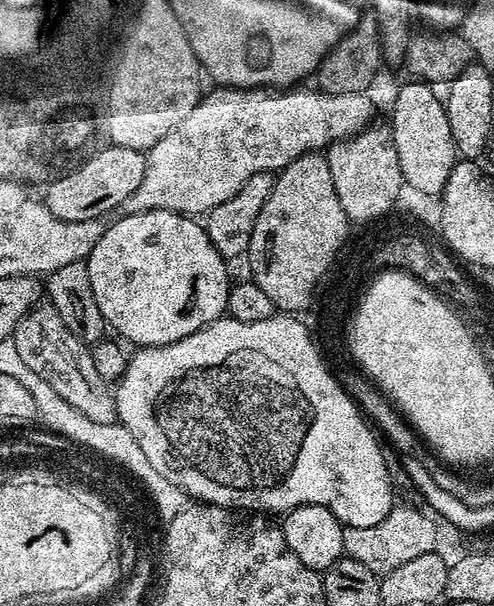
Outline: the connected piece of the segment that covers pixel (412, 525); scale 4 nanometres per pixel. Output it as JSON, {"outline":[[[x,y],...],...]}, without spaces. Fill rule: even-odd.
{"outline":[[[399,505],[377,524],[353,526],[349,533],[349,545],[354,562],[388,575],[410,559],[416,559],[418,555],[437,548],[439,541],[435,521],[416,508],[414,505]]]}

